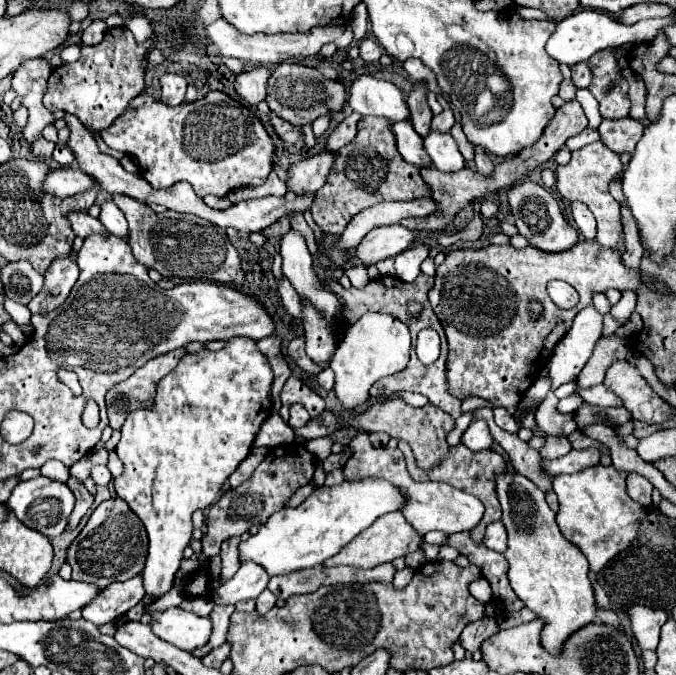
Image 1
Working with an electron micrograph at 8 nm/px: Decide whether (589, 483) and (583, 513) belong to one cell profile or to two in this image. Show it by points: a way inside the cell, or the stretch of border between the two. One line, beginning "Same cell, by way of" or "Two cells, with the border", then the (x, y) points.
Same cell, by way of (576, 492), (587, 509)

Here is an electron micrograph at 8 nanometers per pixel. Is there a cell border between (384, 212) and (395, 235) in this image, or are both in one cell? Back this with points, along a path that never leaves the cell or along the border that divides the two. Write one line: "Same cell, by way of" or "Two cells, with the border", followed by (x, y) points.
Two cells, with the border (357, 246), (359, 246), (361, 239), (369, 231), (373, 231), (377, 227), (401, 224)

